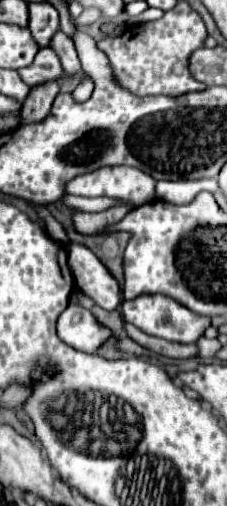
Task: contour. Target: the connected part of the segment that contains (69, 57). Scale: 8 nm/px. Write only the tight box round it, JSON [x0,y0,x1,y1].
[50,31,82,75]

